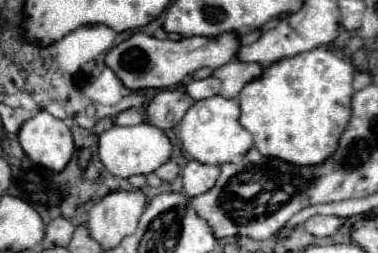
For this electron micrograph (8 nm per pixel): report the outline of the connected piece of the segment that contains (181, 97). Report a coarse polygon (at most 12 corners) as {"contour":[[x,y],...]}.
{"contour":[[161,90],[145,108],[149,122],[171,130],[195,100]]}

